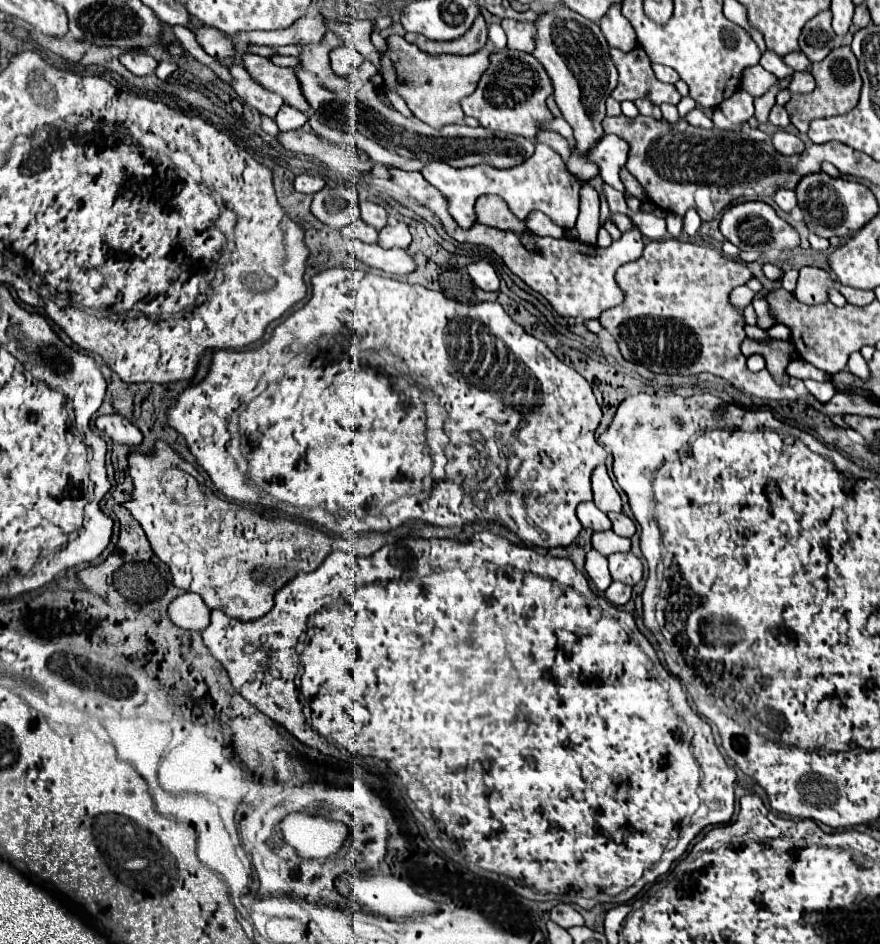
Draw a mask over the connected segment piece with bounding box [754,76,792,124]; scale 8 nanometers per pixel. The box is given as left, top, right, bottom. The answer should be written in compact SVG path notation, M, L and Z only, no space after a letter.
M792 76L780 80L780 84L776 84L774 88L770 88L770 92L766 92L764 96L754 98L754 106L756 106L756 114L754 114L754 116L758 118L760 124L762 124L762 122L768 122L768 112L770 112L770 108L776 104L776 94L778 94L780 90L788 88L788 86L790 86L790 80L792 80Z

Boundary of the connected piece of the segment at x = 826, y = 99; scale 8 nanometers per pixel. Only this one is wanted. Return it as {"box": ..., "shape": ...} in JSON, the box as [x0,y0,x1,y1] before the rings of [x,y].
{"box":[786,46,862,134],"shape":[[[848,46],[834,48],[822,62],[812,64],[812,76],[816,80],[816,88],[810,94],[792,94],[790,102],[786,104],[786,112],[790,116],[790,122],[798,128],[800,134],[808,132],[808,124],[814,118],[828,118],[836,114],[846,114],[854,104],[858,104],[862,80],[858,74],[858,62],[856,56]]]}

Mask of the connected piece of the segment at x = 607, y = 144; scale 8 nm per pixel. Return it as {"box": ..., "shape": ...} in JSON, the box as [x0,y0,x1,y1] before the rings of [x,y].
{"box":[590,134,630,192],"shape":[[[606,134],[606,136],[602,136],[602,140],[594,148],[594,152],[590,152],[590,158],[598,160],[602,180],[620,192],[622,192],[622,182],[620,182],[618,172],[624,168],[626,160],[628,160],[628,150],[630,150],[630,146],[626,140],[614,136],[614,134]]]}

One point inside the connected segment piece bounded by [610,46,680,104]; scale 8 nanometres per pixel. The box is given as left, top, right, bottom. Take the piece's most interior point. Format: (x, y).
(637, 80)

